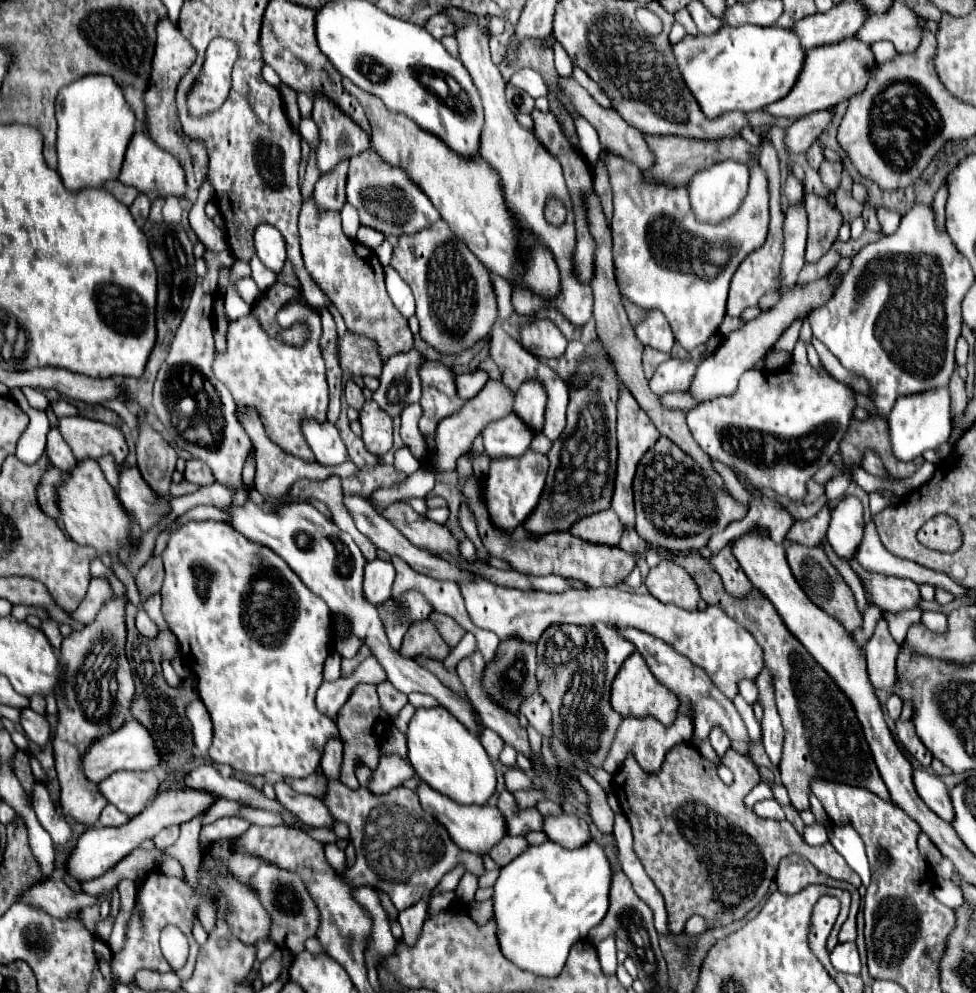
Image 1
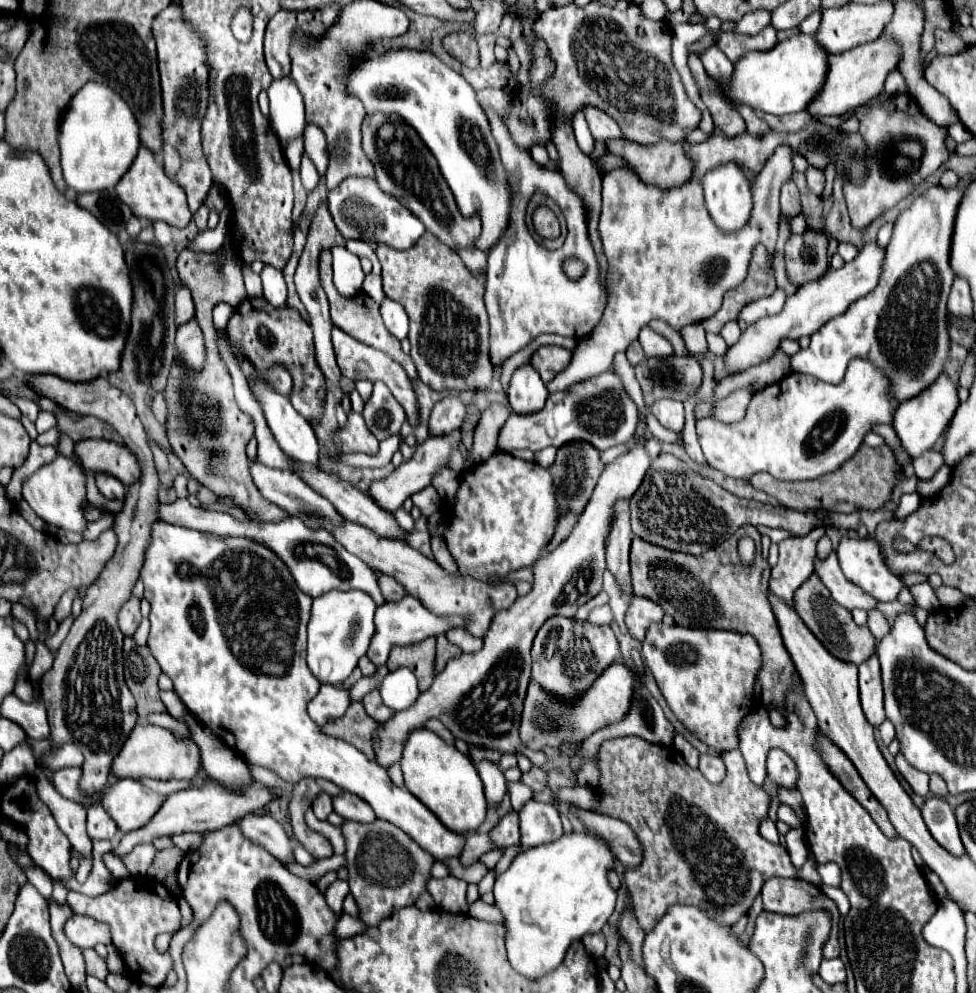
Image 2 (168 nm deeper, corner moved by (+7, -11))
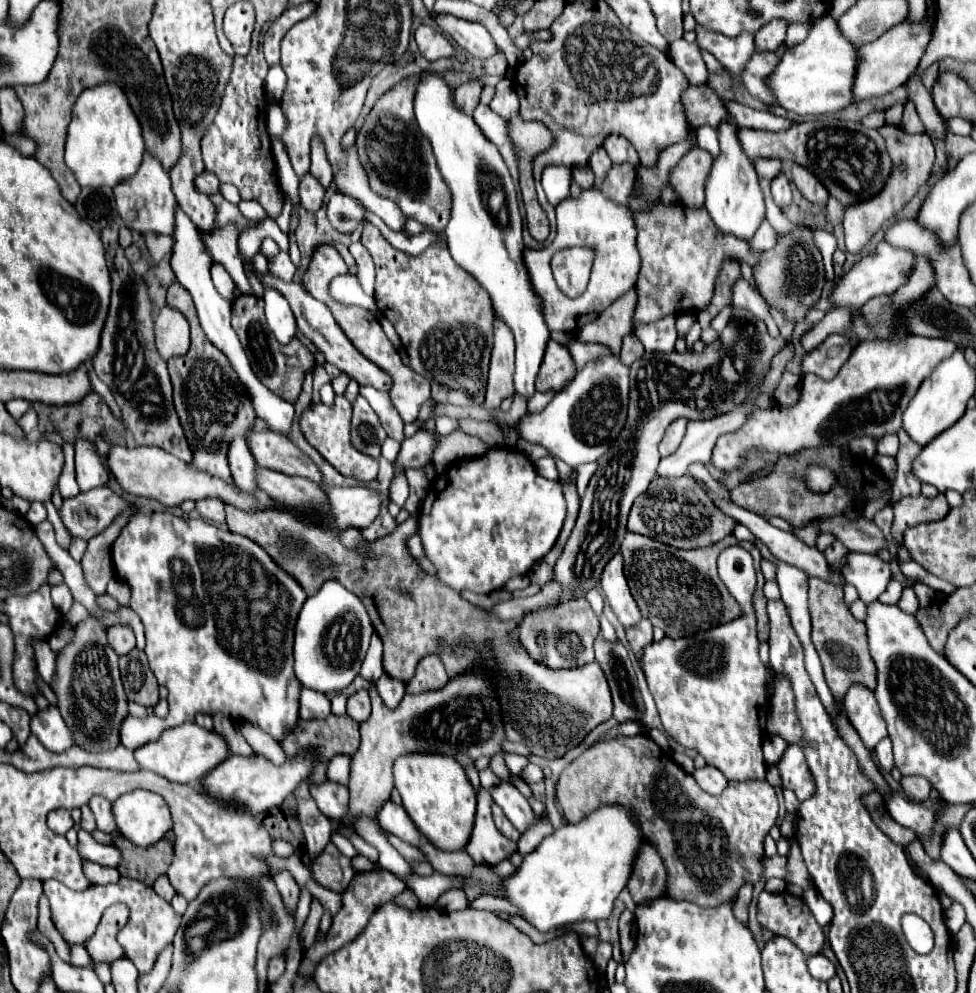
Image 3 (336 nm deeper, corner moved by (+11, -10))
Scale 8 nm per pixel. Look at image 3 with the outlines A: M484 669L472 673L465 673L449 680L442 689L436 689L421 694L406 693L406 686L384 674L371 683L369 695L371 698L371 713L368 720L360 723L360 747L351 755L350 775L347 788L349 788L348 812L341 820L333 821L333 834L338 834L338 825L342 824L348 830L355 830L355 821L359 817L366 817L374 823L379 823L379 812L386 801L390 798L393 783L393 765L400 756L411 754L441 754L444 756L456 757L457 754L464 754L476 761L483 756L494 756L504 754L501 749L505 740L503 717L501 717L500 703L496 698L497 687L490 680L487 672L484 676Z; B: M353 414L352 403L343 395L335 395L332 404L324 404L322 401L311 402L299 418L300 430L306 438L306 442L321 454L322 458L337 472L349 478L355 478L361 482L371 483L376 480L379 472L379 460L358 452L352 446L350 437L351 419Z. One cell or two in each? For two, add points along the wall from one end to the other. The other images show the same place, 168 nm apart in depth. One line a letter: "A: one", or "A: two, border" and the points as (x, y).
A: two, border (375, 683), (374, 686), (377, 694), (390, 708), (397, 706), (406, 693)
B: one

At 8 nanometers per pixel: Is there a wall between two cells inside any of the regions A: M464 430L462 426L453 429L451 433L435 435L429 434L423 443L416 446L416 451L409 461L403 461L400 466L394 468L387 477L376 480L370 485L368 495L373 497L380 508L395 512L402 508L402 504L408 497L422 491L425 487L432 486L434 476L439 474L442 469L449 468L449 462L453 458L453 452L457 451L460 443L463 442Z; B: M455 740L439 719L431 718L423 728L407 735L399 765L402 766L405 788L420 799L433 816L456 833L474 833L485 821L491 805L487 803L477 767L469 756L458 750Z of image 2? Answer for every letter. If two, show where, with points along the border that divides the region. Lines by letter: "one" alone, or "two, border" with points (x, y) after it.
A: one
B: two, border (423, 727), (433, 730), (447, 742), (454, 744)

